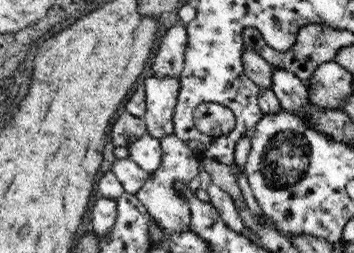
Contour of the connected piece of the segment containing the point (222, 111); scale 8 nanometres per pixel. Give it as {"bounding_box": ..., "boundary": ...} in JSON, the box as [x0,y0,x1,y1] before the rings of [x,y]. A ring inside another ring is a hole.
{"bounding_box":[194,103,235,136],"boundary":[[[201,103],[194,112],[194,124],[205,135],[227,136],[235,128],[235,113],[219,103]]]}

